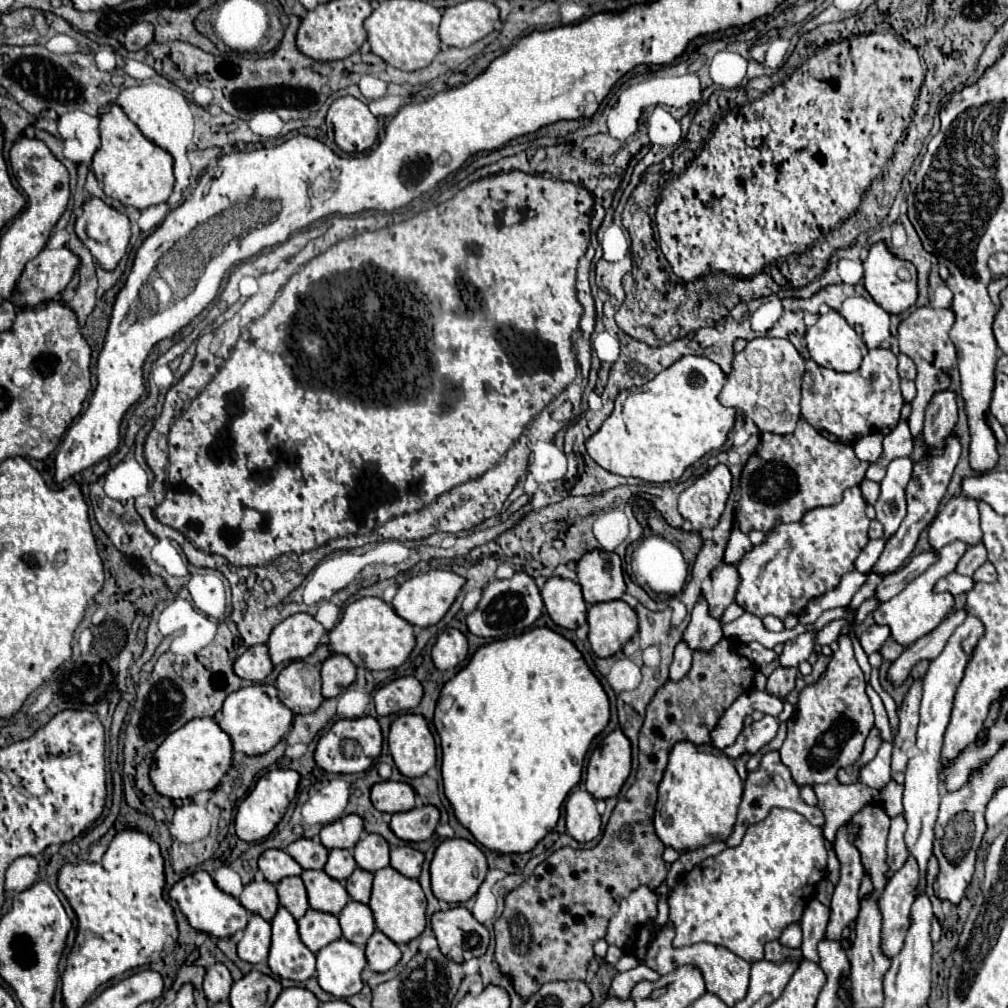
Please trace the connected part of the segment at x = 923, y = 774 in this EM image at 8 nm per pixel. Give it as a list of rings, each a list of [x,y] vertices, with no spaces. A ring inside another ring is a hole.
[[[969,615],[949,637],[945,649],[937,659],[931,661],[925,677],[923,677],[923,699],[921,699],[921,723],[917,731],[917,749],[919,753],[909,759],[907,771],[905,771],[905,791],[903,791],[903,813],[907,819],[907,831],[905,841],[909,847],[909,853],[917,859],[921,869],[921,889],[925,889],[925,869],[927,859],[931,857],[933,849],[933,825],[939,811],[939,757],[943,747],[943,733],[949,723],[951,707],[953,707],[953,695],[963,679],[965,667],[969,659],[973,657],[973,651],[977,647],[977,641],[983,637],[985,627],[981,619],[975,615]]]

